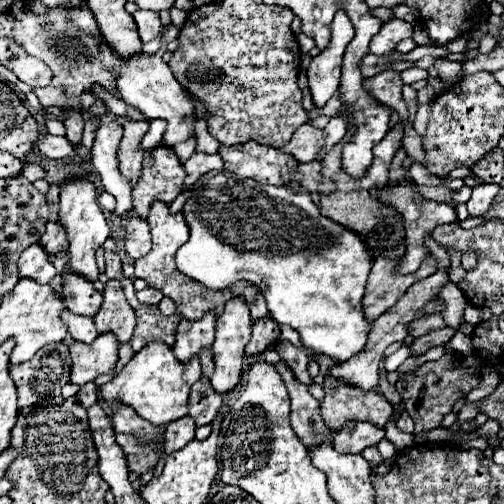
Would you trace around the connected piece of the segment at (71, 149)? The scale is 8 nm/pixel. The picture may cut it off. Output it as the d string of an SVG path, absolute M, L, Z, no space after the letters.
M43 134L37 140L37 148L49 158L67 158L67 156L75 156L77 154L77 146L73 146L69 140L65 140L65 136Z

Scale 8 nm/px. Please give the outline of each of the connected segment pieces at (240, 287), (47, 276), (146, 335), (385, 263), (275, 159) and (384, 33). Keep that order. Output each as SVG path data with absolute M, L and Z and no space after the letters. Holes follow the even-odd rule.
M157 200L157 202L151 204L151 210L149 210L147 220L149 220L149 226L151 226L153 248L151 248L149 254L145 254L145 256L141 256L141 258L135 260L135 276L147 280L149 286L159 288L165 296L169 296L169 298L175 302L177 310L179 310L187 320L197 320L197 318L201 318L201 316L203 316L205 312L209 312L209 310L219 316L219 314L223 312L225 302L227 302L229 298L233 298L233 296L245 296L247 302L253 302L257 290L255 290L253 284L249 284L249 282L245 282L245 280L235 282L235 284L231 284L231 286L227 286L227 288L223 288L223 290L211 290L211 288L205 288L203 284L191 280L189 276L185 276L183 272L177 270L177 266L175 266L175 252L185 244L185 240L187 240L187 236L189 236L189 224L187 224L183 212L171 214L171 212L169 212L169 206Z
M35 242L23 250L19 258L19 274L21 278L33 278L41 284L47 284L57 274L53 262L49 260L49 252L41 246L41 242Z
M147 306L147 308L135 308L137 312L137 326L131 338L133 350L141 350L147 342L161 340L165 344L175 342L175 324L179 322L179 316L161 316L157 306ZM163 318L163 322L161 322Z
M427 254L419 270L407 276L397 272L399 262L401 258L373 262L365 288L365 298L363 298L367 320L375 320L383 312L387 312L391 306L395 306L395 302L405 294L409 286L413 286L417 280L431 276L437 270L437 258L433 254Z
M249 140L249 142L239 144L239 146L225 146L225 144L221 144L219 146L219 156L223 158L225 168L229 172L235 172L237 176L251 176L251 178L259 180L261 184L281 186L281 184L287 184L289 180L297 180L309 192L323 194L323 192L333 192L335 190L335 182L331 178L323 176L323 172L321 172L323 166L321 166L319 160L309 162L309 164L301 164L301 162L293 160L291 154L287 154L283 150L277 150L277 148L271 148L271 146L265 146L265 144L259 144L255 140Z
M391 18L391 20L383 22L379 34L371 40L369 52L377 54L377 56L385 56L395 50L399 40L411 38L411 36L413 36L413 26L409 22L399 20L399 18Z

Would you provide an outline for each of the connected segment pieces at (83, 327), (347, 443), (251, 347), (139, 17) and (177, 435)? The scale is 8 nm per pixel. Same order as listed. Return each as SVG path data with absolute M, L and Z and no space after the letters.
M63 310L63 322L67 324L71 338L75 338L79 342L93 342L95 336L99 334L93 324L93 318L89 318L89 316L81 316L81 314Z
M347 422L335 436L335 448L339 452L361 454L367 446L377 446L385 436L385 430L371 422Z
M265 316L261 320L255 322L253 326L253 336L245 348L247 354L259 354L263 352L273 340L277 340L281 334L279 324L275 324L275 320L271 320L271 316Z
M137 10L133 14L137 26L139 26L139 38L143 44L155 40L161 32L161 22L159 22L159 14L151 12L151 10Z
M183 416L165 426L165 452L171 454L175 450L181 450L193 438L195 438L195 422L191 420L191 416Z

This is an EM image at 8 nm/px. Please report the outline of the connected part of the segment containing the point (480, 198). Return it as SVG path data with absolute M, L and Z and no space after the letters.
M497 184L475 186L473 188L473 194L471 194L471 200L467 202L469 216L483 216L491 208L491 202L497 196L497 192L499 192L499 186Z

